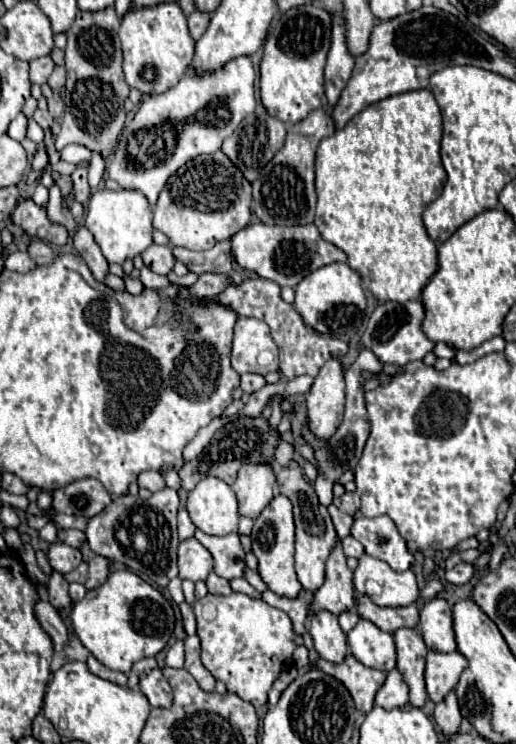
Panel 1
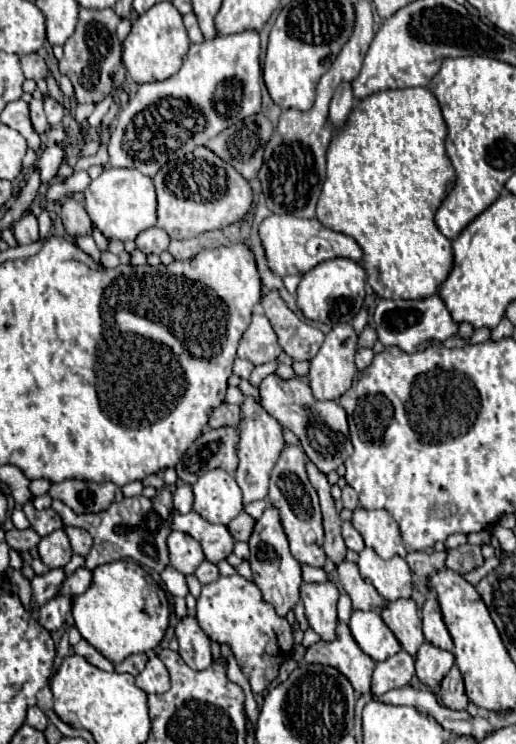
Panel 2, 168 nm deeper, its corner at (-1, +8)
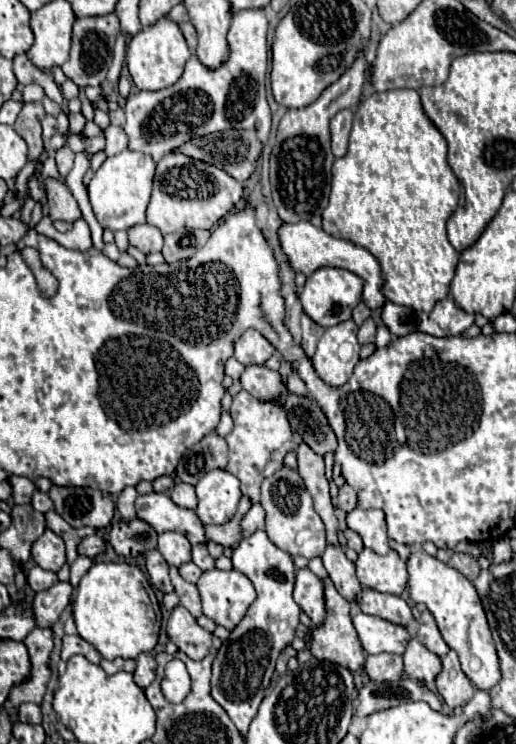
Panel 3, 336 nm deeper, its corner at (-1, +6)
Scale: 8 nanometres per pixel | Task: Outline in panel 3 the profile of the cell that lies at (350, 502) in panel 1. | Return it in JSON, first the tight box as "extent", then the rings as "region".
{"extent":[338,485,356,513],"region":[[[344,485],[340,487],[340,495],[338,495],[338,505],[342,511],[350,513],[352,509],[356,509],[356,493],[350,485]]]}

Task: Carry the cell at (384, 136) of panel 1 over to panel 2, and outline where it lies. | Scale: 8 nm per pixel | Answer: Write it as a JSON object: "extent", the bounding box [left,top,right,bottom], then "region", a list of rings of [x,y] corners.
{"extent":[316,87,456,299],"region":[[[410,87],[410,89],[378,91],[378,93],[372,93],[372,95],[364,97],[364,99],[360,99],[358,101],[358,109],[354,107],[346,127],[332,139],[332,143],[328,147],[328,177],[326,177],[322,195],[320,195],[316,205],[316,219],[324,227],[328,227],[332,231],[338,231],[338,233],[346,233],[346,235],[350,235],[352,239],[358,241],[358,245],[364,251],[362,267],[368,273],[368,283],[374,289],[374,293],[384,297],[384,299],[424,299],[424,297],[432,297],[432,295],[438,293],[440,285],[444,283],[444,279],[452,271],[452,259],[454,259],[454,255],[452,255],[452,241],[440,233],[440,229],[436,227],[436,221],[434,221],[434,213],[438,211],[438,207],[442,205],[442,201],[448,195],[448,189],[452,189],[454,181],[456,181],[454,167],[452,167],[450,159],[446,157],[444,141],[446,141],[446,123],[442,119],[438,101],[434,99],[434,95],[428,89],[424,89],[424,87]]]}

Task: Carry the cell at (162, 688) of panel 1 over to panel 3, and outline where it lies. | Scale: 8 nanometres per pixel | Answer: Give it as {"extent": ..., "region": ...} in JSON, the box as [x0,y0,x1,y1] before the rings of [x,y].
{"extent":[134,653,156,689],"region":[[[142,653],[136,659],[136,663],[138,663],[138,667],[134,671],[134,681],[136,681],[138,687],[146,689],[156,677],[156,661],[154,661],[154,657],[150,653]]]}

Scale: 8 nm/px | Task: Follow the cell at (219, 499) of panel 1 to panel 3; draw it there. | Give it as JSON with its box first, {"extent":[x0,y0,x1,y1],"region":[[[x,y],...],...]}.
{"extent":[196,469,242,525],"region":[[[212,469],[196,483],[196,495],[196,515],[202,519],[202,523],[224,525],[238,509],[238,501],[242,497],[240,481],[224,469]]]}

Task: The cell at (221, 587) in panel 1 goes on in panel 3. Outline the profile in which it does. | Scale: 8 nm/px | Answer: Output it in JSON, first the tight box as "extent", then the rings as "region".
{"extent":[180,563,204,583],"region":[[[186,563],[186,565],[182,565],[180,569],[180,575],[186,579],[186,581],[190,581],[190,583],[198,583],[198,577],[204,573],[198,565],[194,565],[194,563]]]}

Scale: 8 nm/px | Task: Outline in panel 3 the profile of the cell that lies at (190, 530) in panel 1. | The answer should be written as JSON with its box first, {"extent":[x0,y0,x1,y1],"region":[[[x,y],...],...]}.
{"extent":[170,483,196,509],"region":[[[176,483],[174,489],[170,491],[170,497],[176,505],[180,507],[186,507],[186,509],[196,509],[196,493],[194,493],[194,487],[188,485],[188,483]]]}

